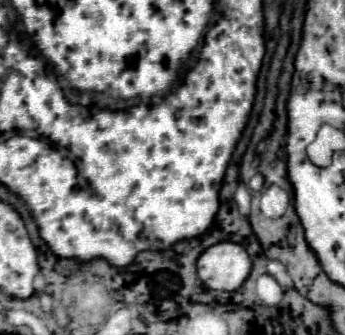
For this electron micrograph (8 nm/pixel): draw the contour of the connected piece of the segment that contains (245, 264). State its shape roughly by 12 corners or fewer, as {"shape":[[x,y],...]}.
{"shape":[[216,243],[198,259],[208,289],[236,291],[252,273],[238,243]]}

